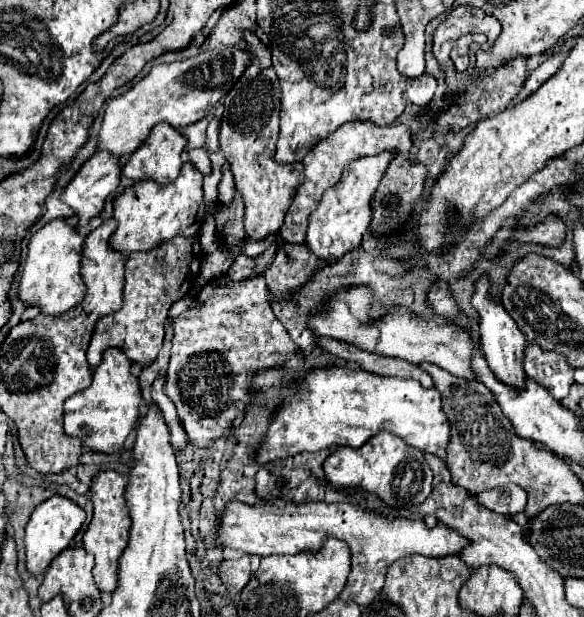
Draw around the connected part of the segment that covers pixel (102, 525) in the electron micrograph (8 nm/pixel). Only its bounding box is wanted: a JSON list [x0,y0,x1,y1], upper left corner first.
[84,471,130,593]

